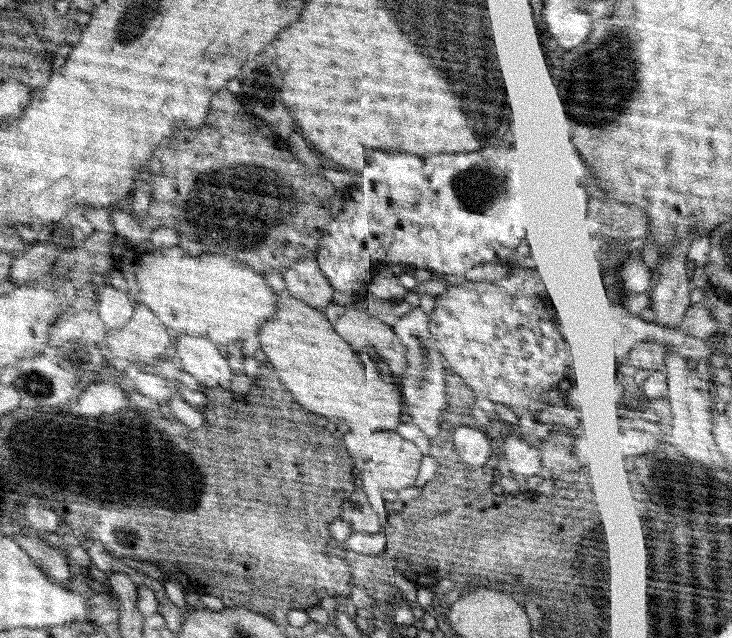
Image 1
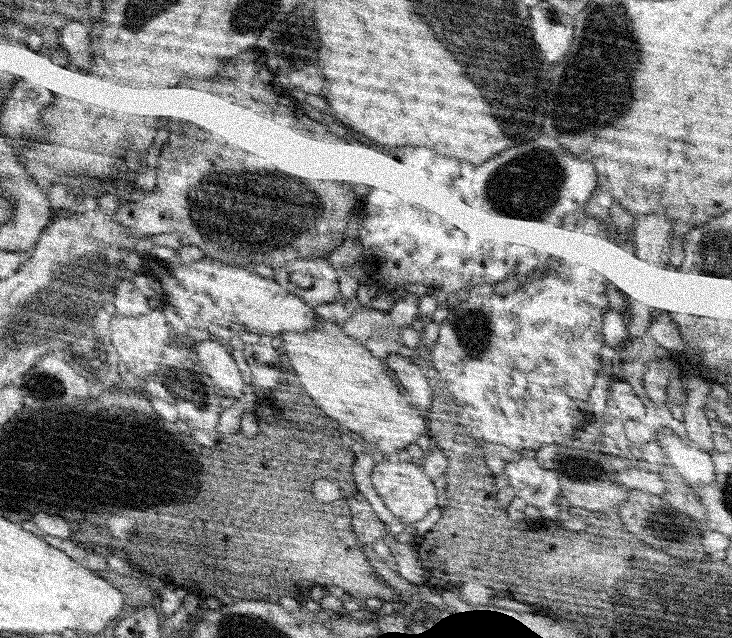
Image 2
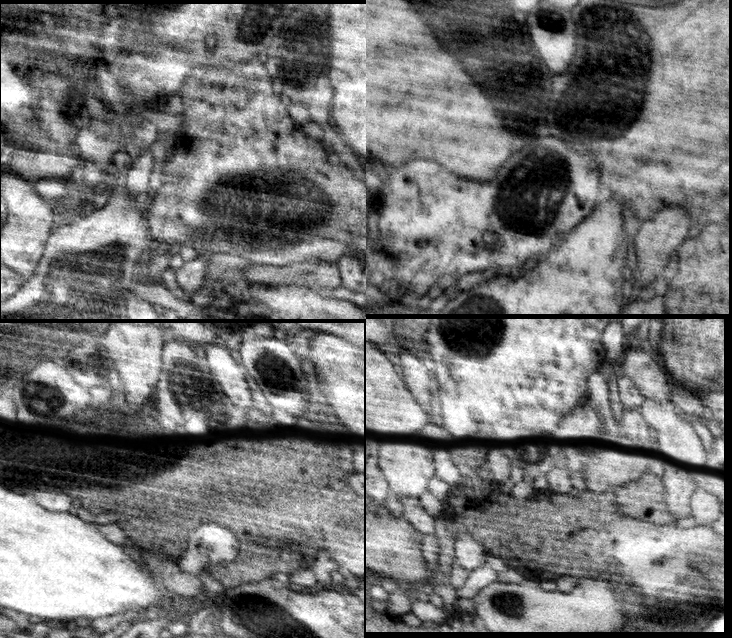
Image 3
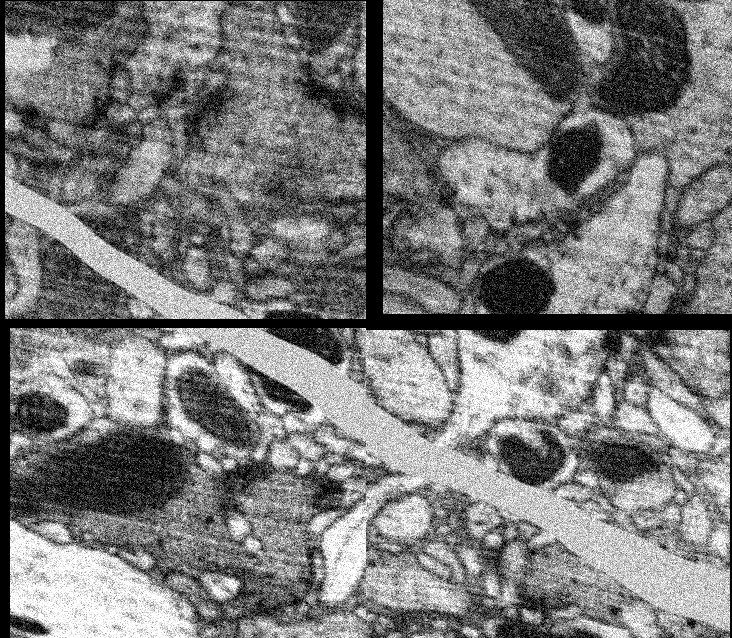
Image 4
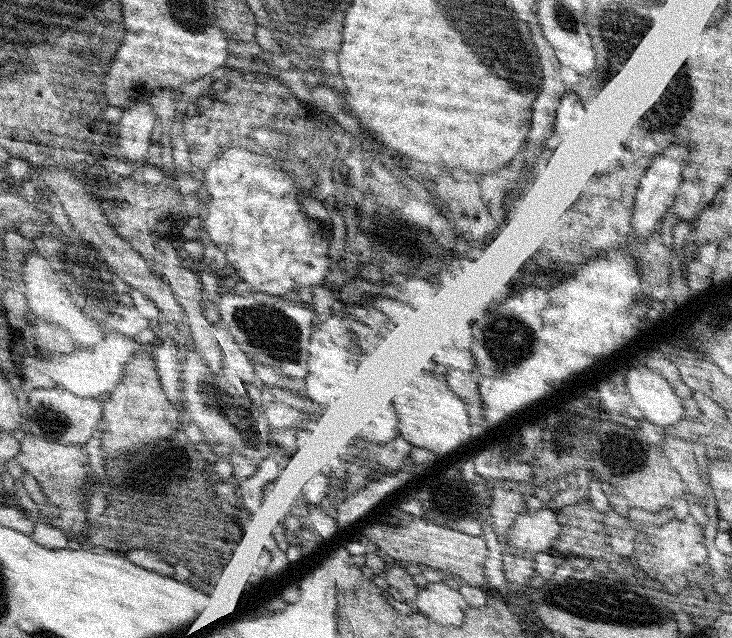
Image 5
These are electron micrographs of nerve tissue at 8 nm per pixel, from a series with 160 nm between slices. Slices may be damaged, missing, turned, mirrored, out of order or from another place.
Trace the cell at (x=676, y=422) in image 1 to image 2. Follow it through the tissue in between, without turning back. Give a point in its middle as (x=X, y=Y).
(x=681, y=496)

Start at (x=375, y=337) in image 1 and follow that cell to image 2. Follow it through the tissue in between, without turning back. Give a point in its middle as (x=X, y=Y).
(x=411, y=376)

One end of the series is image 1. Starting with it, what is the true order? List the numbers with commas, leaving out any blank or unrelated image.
1, 2, 3, 4, 5

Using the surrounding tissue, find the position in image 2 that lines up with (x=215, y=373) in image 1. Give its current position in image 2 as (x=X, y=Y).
(x=225, y=374)

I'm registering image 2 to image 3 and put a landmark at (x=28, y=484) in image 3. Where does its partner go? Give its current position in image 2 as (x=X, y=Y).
(x=24, y=510)

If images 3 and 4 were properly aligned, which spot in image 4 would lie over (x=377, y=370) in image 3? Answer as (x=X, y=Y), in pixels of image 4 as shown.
(x=396, y=347)

